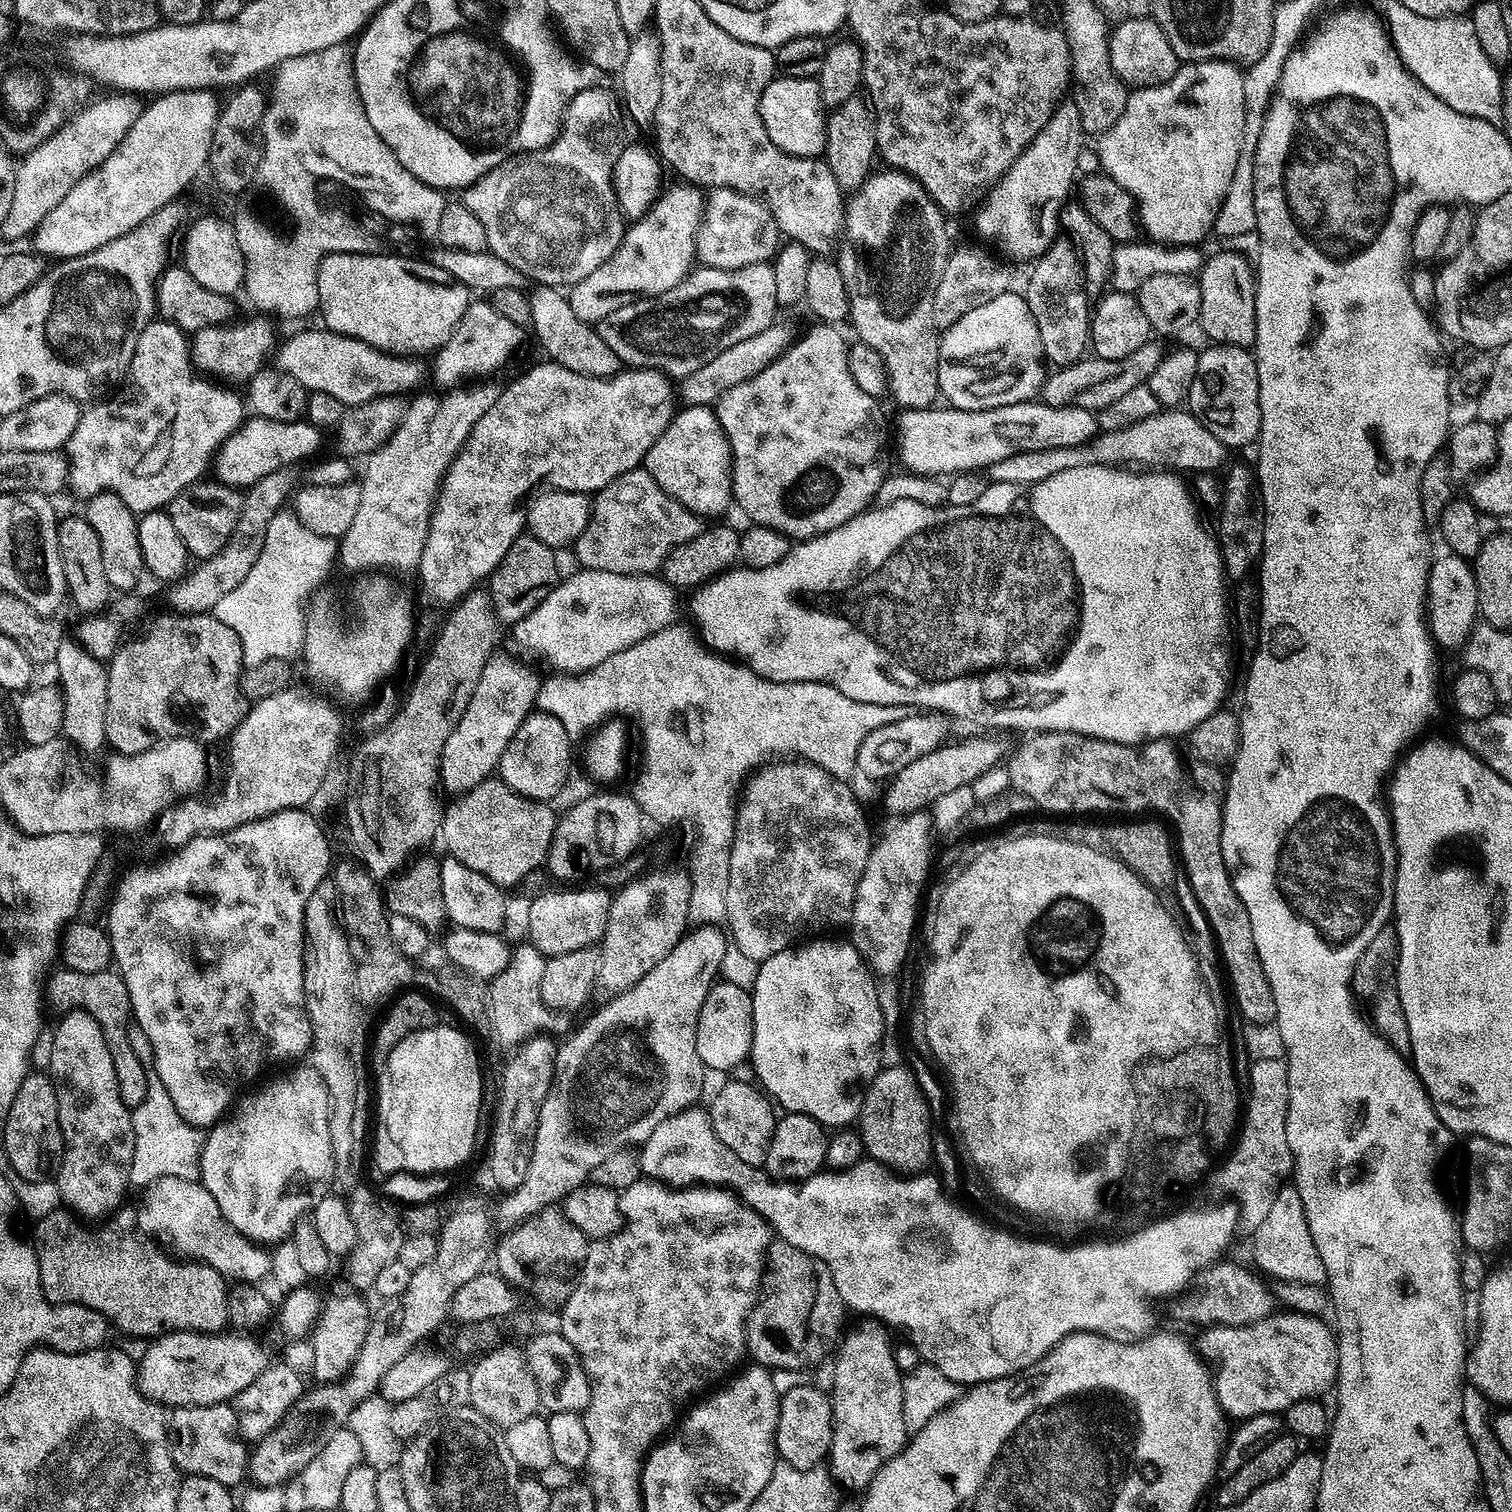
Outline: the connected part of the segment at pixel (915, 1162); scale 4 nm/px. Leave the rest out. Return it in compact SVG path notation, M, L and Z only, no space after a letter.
M881 1067L879 1074L868 1083L864 1101L858 1117L858 1131L864 1151L871 1159L885 1164L897 1174L920 1174L933 1163L932 1130L934 1113L928 1107L927 1099L912 1069Z

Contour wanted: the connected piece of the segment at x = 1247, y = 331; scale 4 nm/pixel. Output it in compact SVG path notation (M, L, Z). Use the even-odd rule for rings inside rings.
M1216 252L1200 269L1198 283L1202 294L1198 328L1209 336L1212 344L1251 349L1256 343L1256 273L1250 260L1236 252Z

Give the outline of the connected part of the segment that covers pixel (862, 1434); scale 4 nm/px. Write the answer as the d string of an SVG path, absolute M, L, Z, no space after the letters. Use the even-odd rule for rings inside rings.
M875 1326L876 1328L860 1328L850 1338L845 1337L838 1346L838 1351L835 1353L836 1365L832 1368L832 1388L830 1387L830 1399L832 1401L832 1445L826 1457L827 1467L830 1469L830 1475L841 1489L844 1488L860 1488L859 1490L867 1489L872 1480L878 1474L881 1467L887 1460L894 1458L904 1449L905 1444L910 1439L910 1433L906 1422L904 1421L904 1376L901 1373L899 1366L896 1364L894 1355L893 1341L888 1341L889 1333L883 1327Z

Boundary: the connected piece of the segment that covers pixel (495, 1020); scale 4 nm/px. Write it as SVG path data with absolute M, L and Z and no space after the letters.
M523 942L512 948L512 957L502 974L498 974L487 985L488 990L488 1026L491 1035L496 1035L496 1040L500 1044L505 1044L508 1050L515 1049L517 1046L529 1040L532 1036L539 1034L551 1034L556 1038L564 1038L573 1031L573 1013L563 1012L557 1008L551 1008L542 1000L542 970L546 957L536 949L532 943Z

